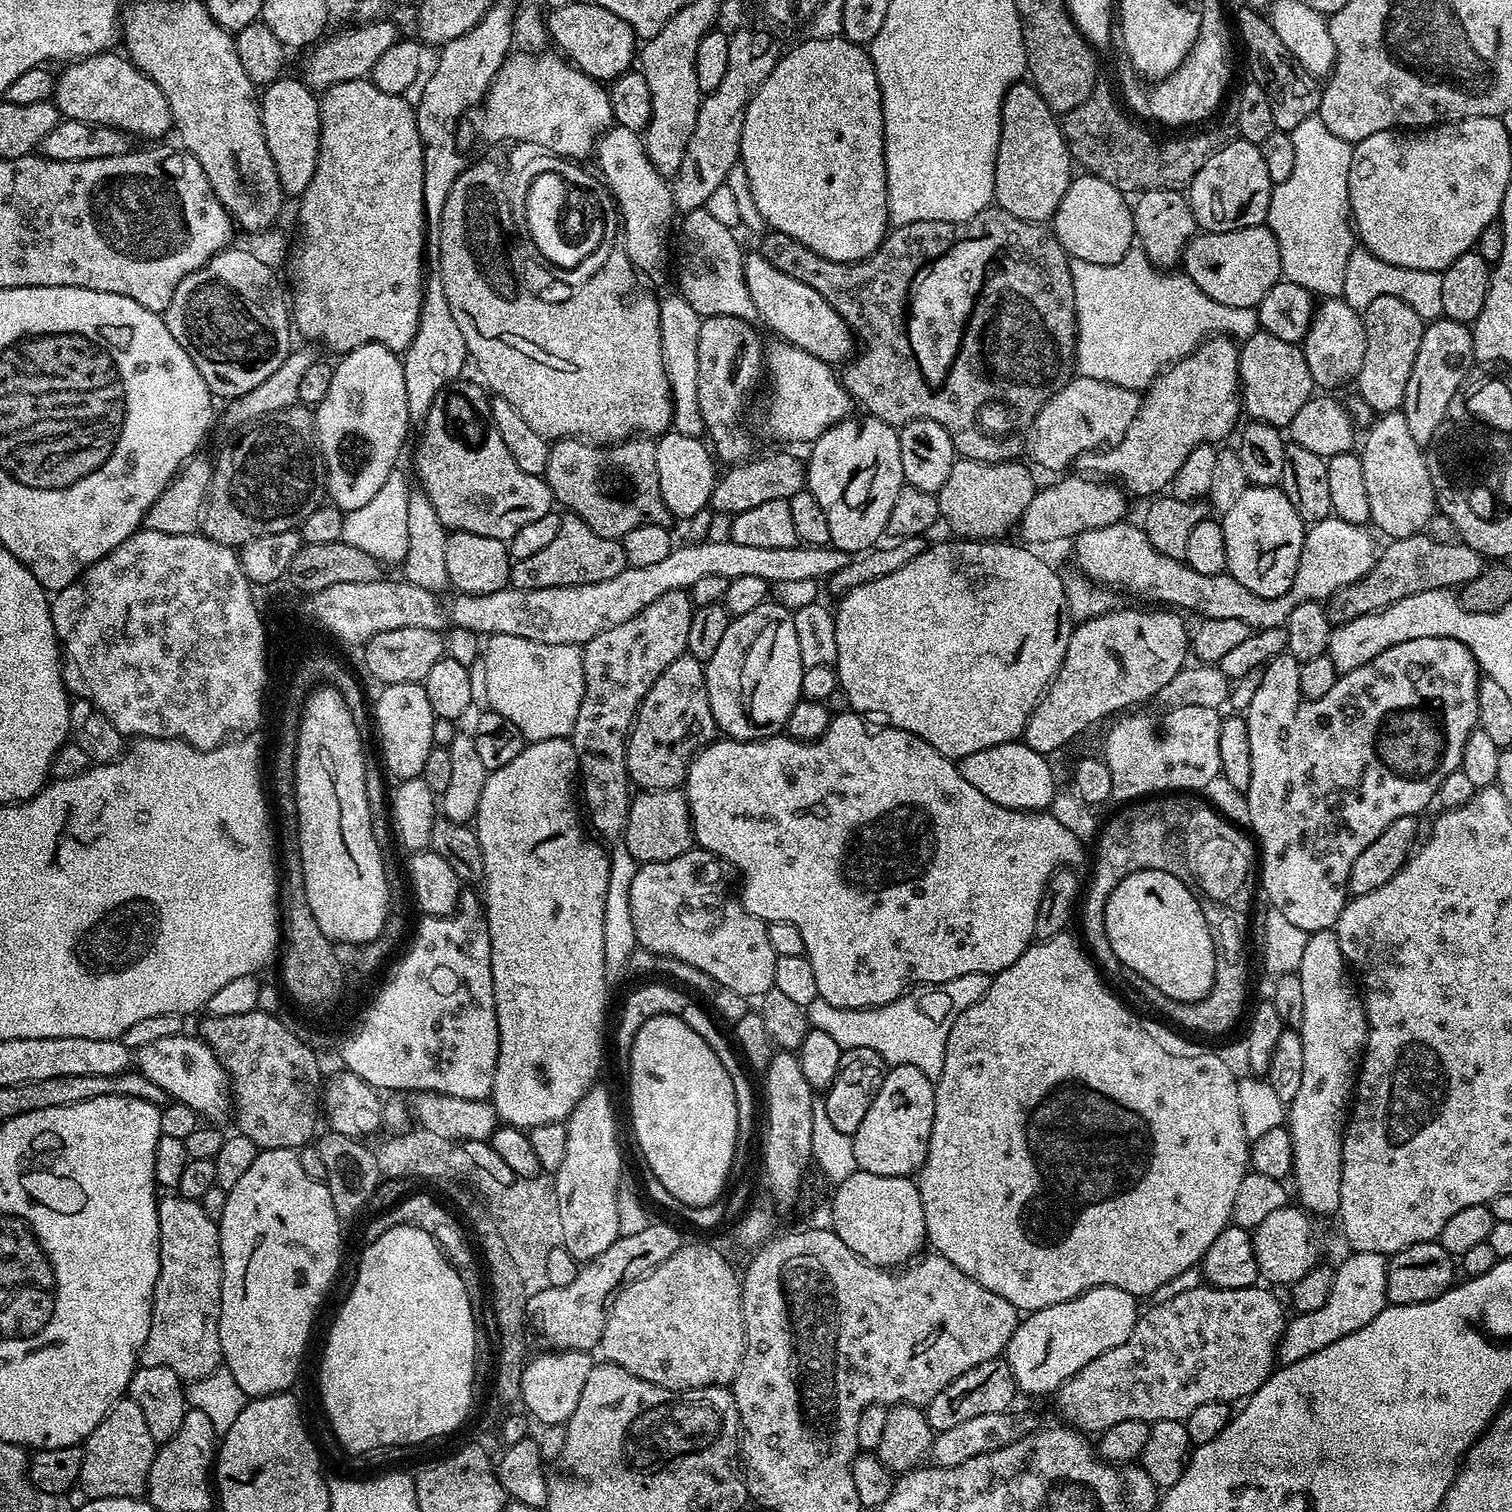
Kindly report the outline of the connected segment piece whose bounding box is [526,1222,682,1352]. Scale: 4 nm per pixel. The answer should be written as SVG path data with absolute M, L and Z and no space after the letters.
M650 1222L645 1228L638 1230L638 1234L629 1236L621 1234L610 1246L610 1250L606 1250L597 1260L585 1263L577 1271L574 1282L570 1282L570 1286L547 1287L535 1294L534 1297L528 1298L526 1320L535 1339L537 1336L544 1343L543 1347L548 1350L588 1352L595 1349L602 1338L602 1330L606 1330L608 1309L612 1301L616 1299L616 1293L627 1284L632 1284L638 1278L642 1278L647 1272L653 1272L659 1264L666 1262L666 1258L670 1258L681 1247L680 1232L672 1224Z

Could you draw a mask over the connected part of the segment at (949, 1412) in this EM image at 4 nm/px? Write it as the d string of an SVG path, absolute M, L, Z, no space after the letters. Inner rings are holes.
M997 1358L990 1362L982 1362L966 1374L954 1378L950 1386L946 1386L926 1406L926 1415L933 1433L942 1430L950 1430L959 1426L962 1422L970 1422L970 1418L979 1418L982 1414L994 1414L995 1412L1006 1412L1013 1407L1012 1404L1018 1397L1016 1379L1010 1370L1007 1359Z

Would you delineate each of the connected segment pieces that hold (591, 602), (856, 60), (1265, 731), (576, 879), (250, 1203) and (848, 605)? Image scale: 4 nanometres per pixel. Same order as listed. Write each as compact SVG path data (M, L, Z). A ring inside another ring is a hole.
M731 538L722 542L705 539L704 544L688 544L685 548L673 547L666 559L655 566L624 568L622 574L614 574L606 582L575 584L565 588L514 588L507 587L494 594L481 596L453 595L448 604L448 616L457 628L469 628L485 637L510 634L538 643L562 643L583 646L607 628L618 626L634 614L646 610L650 602L662 598L667 592L691 590L696 582L707 575L722 575L733 580L746 574L773 582L823 581L834 575L850 559L849 553L840 548L825 546L812 548L797 542L794 546L782 546L782 550L762 550L762 546L738 546Z
M843 35L827 36L821 40L807 38L797 48L783 53L770 78L758 86L758 94L750 98L746 106L746 118L742 122L742 142L740 143L739 163L744 165L746 178L750 182L750 194L754 194L754 203L762 213L765 225L773 232L790 234L802 246L810 246L814 254L830 258L834 262L855 264L875 250L888 235L890 221L888 218L888 183L886 182L886 158L884 157L884 119L882 118L882 94L878 86L878 74L874 74L874 62L869 49L863 44L855 44L844 39Z
M1414 638L1410 642L1390 646L1390 650L1370 658L1370 662L1343 673L1336 680L1330 694L1322 694L1322 698L1317 700L1306 700L1300 692L1298 682L1300 665L1301 661L1287 654L1276 656L1264 665L1262 682L1246 711L1250 730L1250 786L1246 799L1248 820L1252 823L1251 835L1258 845L1259 887L1268 895L1275 911L1282 913L1294 926L1298 926L1298 930L1311 934L1335 929L1338 918L1350 899L1348 879L1350 868L1354 866L1354 858L1358 858L1358 854L1362 854L1362 850L1366 850L1366 846L1370 846L1370 842L1374 842L1374 838L1378 838L1378 834L1382 834L1382 830L1386 830L1390 822L1403 816L1416 816L1428 803L1431 805L1435 801L1438 786L1442 786L1442 778L1459 769L1462 750L1480 719L1478 686L1482 673L1474 654L1462 642L1454 638Z
M559 739L550 741L534 741L525 743L523 750L516 758L511 759L502 766L501 769L489 771L486 782L482 786L482 798L478 802L478 810L476 811L476 819L474 827L476 829L476 837L482 846L482 858L484 859L484 878L482 881L482 889L484 888L484 900L482 896L482 911L488 922L490 930L490 946L492 947L492 981L494 982L494 1006L496 1007L496 1017L498 1018L498 1034L500 1035L500 1045L498 1046L498 1066L494 1070L494 1086L492 1087L492 1095L490 1103L496 1110L497 1117L505 1125L513 1128L522 1128L530 1130L534 1126L546 1126L547 1124L564 1124L568 1117L572 1115L572 1111L579 1106L582 1098L597 1083L596 1075L600 1072L600 1067L604 1064L604 1015L608 1012L608 985L610 979L606 972L605 943L603 941L603 915L605 913L605 901L607 890L607 879L610 878L609 853L604 850L603 843L591 840L584 833L584 828L580 825L580 816L576 813L576 800L572 797L572 779L577 779L578 769L576 763L575 750L572 749L571 739Z
M265 1148L254 1158L249 1172L227 1192L226 1210L222 1210L220 1226L220 1253L222 1254L222 1298L220 1299L220 1341L222 1342L223 1367L234 1374L234 1382L242 1386L245 1397L274 1396L284 1394L300 1376L300 1363L304 1360L304 1351L308 1348L308 1339L312 1336L312 1323L316 1320L316 1311L340 1268L340 1224L341 1216L334 1210L330 1190L323 1180L310 1178L302 1170L300 1154L294 1148Z
M952 538L949 544L925 547L924 552L918 554L918 558L906 562L902 570L894 570L894 574L886 574L886 578L874 578L874 582L854 586L854 590L839 597L837 604L840 605L834 608L838 646L834 667L838 687L846 690L851 711L857 714L873 712L876 716L885 716L888 719L885 721L891 727L900 728L903 732L922 738L927 744L934 746L934 750L938 750L953 762L958 762L963 756L978 754L978 750L986 750L999 744L1010 744L1023 737L1030 714L1036 709L1036 703L1048 691L1049 684L1058 674L1066 658L1074 620L1068 611L1068 599L1064 593L1061 573L1056 573L1036 553L1039 551L1021 546L1019 543L1016 543L1017 545L1004 543L1008 542Z

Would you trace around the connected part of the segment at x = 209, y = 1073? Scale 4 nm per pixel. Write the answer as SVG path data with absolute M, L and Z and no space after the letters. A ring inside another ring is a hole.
M181 1034L170 1038L158 1038L158 1042L150 1042L150 1046L135 1049L134 1062L139 1072L146 1078L150 1078L150 1082L154 1082L154 1086L158 1086L164 1091L165 1097L190 1106L190 1110L194 1110L196 1115L205 1121L222 1122L220 1120L227 1118L228 1111L230 1111L229 1116L233 1111L234 1085L229 1077L228 1070L214 1054L212 1047L205 1044L199 1035L187 1036L187 1034Z

